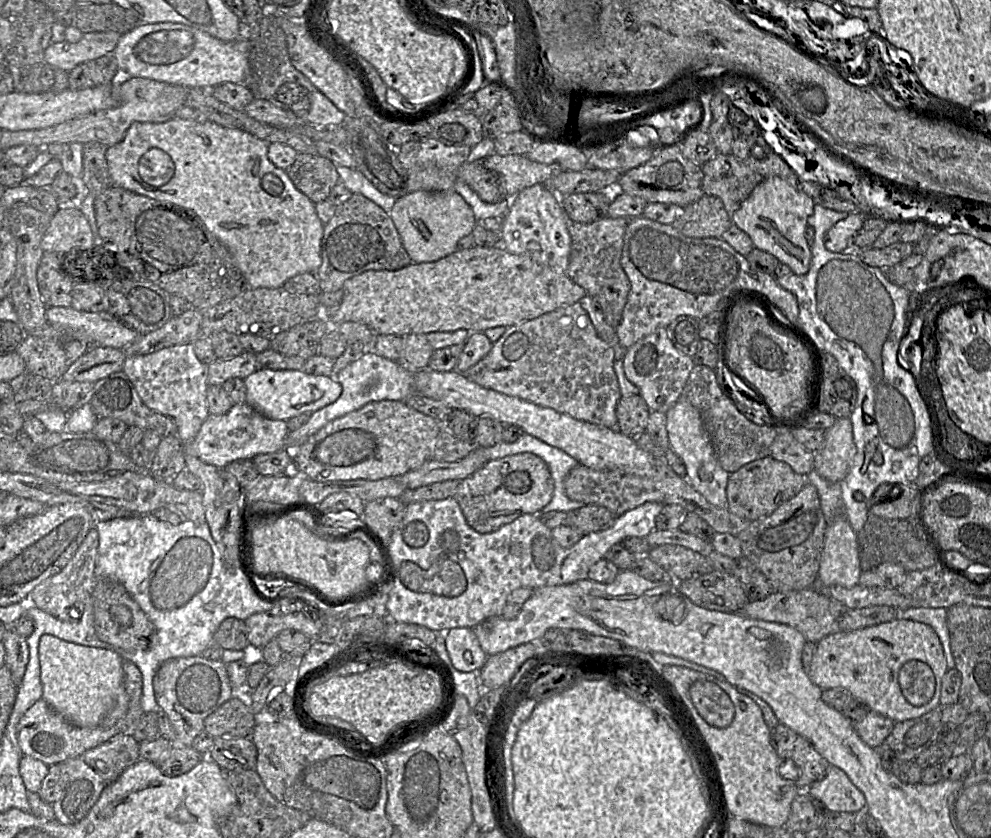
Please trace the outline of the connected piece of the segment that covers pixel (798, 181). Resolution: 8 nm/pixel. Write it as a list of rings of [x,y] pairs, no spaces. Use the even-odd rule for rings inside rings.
[[[771,151],[762,159],[756,159],[751,156],[746,159],[737,159],[731,153],[718,153],[711,160],[703,164],[701,169],[703,173],[702,190],[704,195],[715,196],[721,199],[730,219],[754,188],[770,176],[778,176],[782,178],[793,188],[803,192],[811,199],[817,199],[820,192],[819,184],[801,179],[786,161],[774,151]]]

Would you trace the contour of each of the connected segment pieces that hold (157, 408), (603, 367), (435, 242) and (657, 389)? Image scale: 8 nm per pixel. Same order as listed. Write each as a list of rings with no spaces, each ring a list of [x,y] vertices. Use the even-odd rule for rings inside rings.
[[[192,343],[146,355],[128,355],[122,371],[149,409],[174,420],[183,446],[196,437],[210,413],[207,406],[207,366],[198,360]]]
[[[575,303],[506,328],[490,352],[464,374],[484,388],[551,408],[577,420],[615,429],[618,423],[616,407],[622,395],[614,362],[614,348],[597,335],[587,312]]]
[[[454,190],[407,193],[396,200],[390,217],[412,263],[435,262],[454,253],[458,241],[472,233],[478,223],[471,207]]]
[[[666,328],[640,339],[626,350],[623,359],[627,379],[638,387],[651,411],[666,413],[681,397],[695,366],[693,358],[679,352],[670,341]]]

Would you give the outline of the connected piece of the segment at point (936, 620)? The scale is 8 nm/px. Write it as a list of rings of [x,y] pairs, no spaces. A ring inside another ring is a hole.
[[[914,607],[898,612],[898,617],[929,625],[938,635],[943,646],[948,669],[955,668],[955,661],[950,648],[950,636],[947,627],[946,608]]]

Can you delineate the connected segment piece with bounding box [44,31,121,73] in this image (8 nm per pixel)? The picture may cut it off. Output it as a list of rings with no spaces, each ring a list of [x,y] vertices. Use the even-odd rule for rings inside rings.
[[[114,31],[90,32],[76,43],[62,41],[50,43],[45,49],[45,63],[67,73],[77,65],[106,54],[113,54],[121,35]]]

